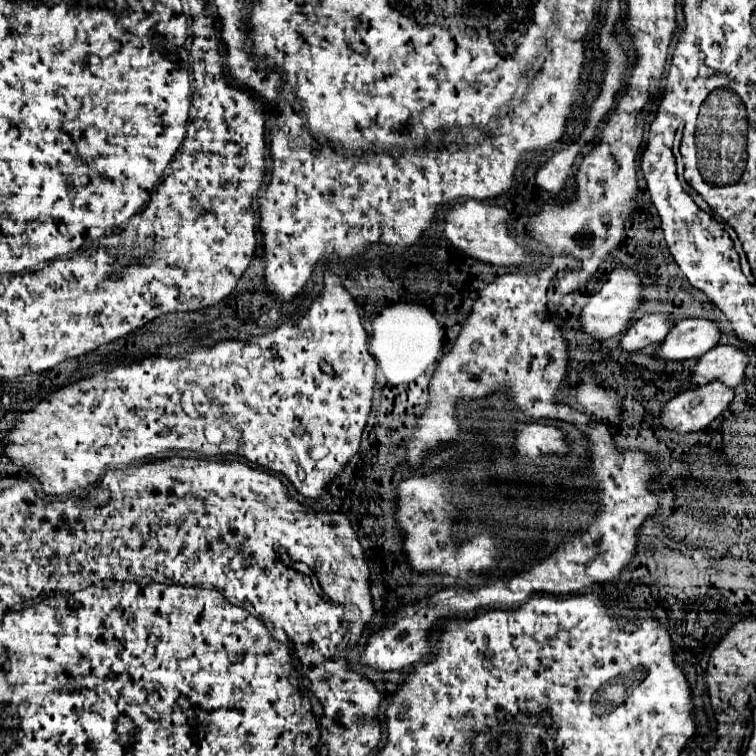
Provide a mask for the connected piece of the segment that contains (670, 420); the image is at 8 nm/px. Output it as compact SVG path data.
M706 384L704 388L680 392L662 408L660 424L676 434L698 432L718 418L730 406L732 398L734 390L722 384Z

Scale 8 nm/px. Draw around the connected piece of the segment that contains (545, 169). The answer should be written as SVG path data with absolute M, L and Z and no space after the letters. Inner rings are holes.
M570 146L568 150L562 150L558 154L554 154L550 160L546 160L538 172L536 172L536 184L548 192L560 192L564 188L564 182L572 170L572 164L576 160L576 156L580 146Z

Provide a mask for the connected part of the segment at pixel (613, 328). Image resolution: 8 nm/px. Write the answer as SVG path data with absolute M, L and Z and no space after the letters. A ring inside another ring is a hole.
M624 268L614 270L608 276L608 280L602 284L602 288L594 296L590 296L588 304L580 310L578 322L580 322L582 332L590 336L592 340L608 340L612 336L620 336L628 328L628 322L632 314L636 312L636 308L642 306L640 290L642 290L642 284L640 284L638 274L634 274L632 270L624 270Z

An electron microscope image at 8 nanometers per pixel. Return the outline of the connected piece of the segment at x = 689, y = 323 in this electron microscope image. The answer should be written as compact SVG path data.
M680 320L676 328L668 332L664 342L652 352L660 362L680 362L700 358L704 352L714 348L720 340L720 330L714 322L698 320Z

